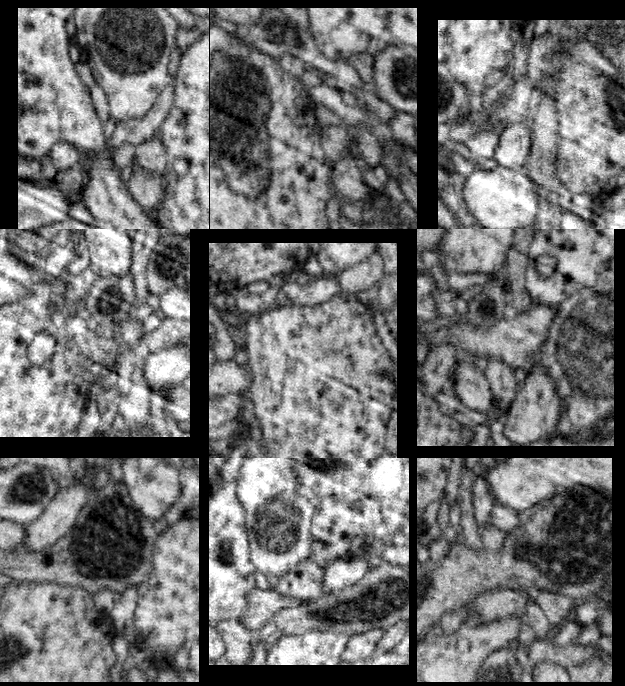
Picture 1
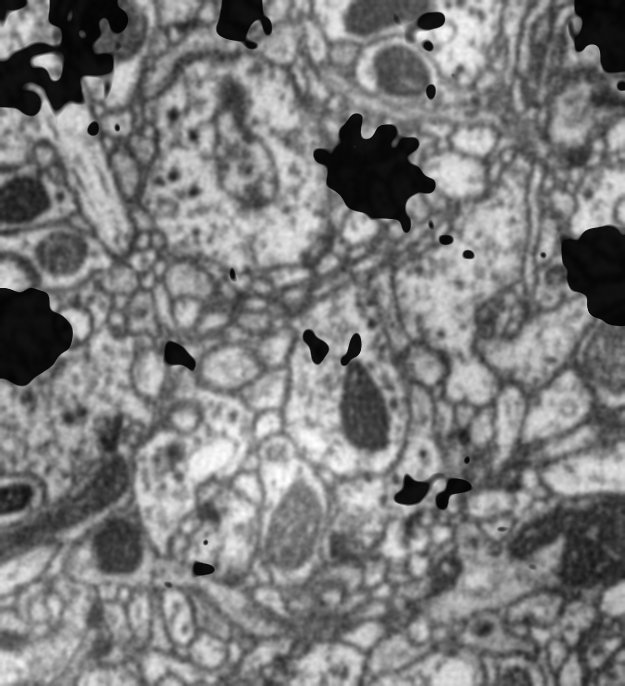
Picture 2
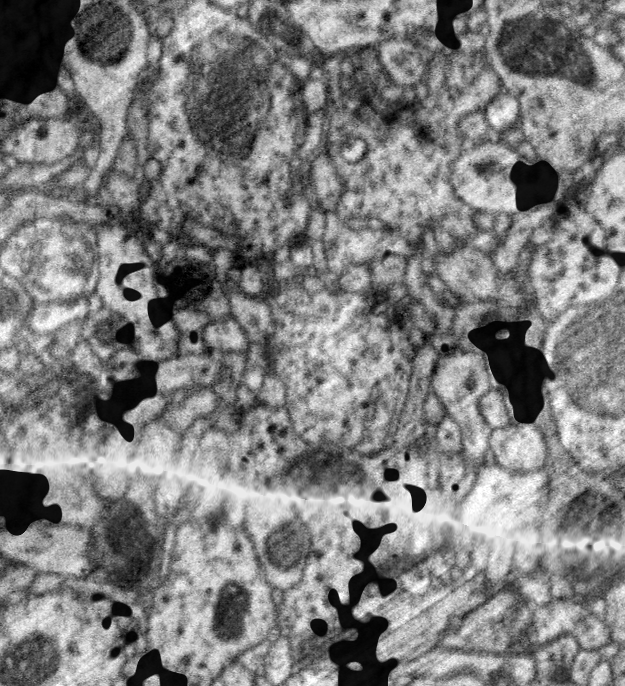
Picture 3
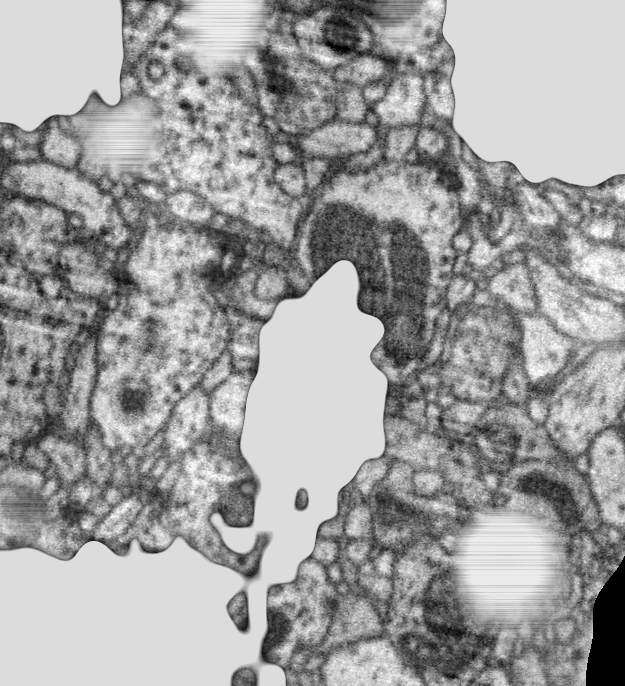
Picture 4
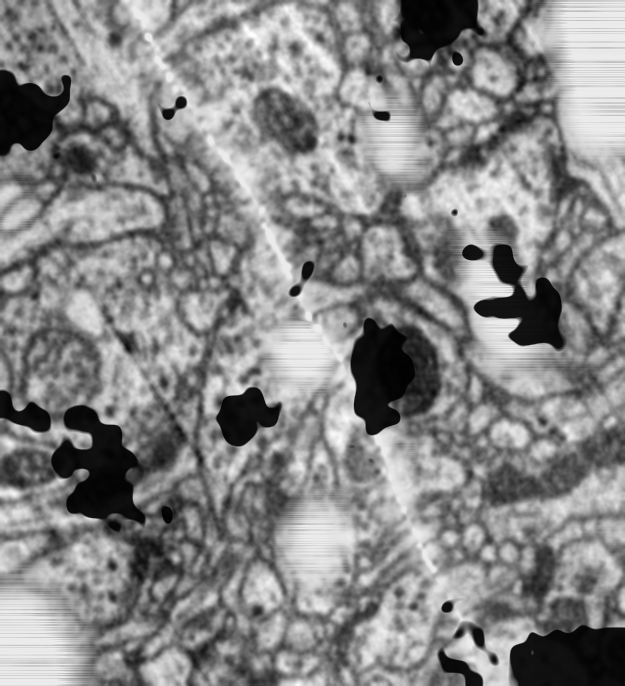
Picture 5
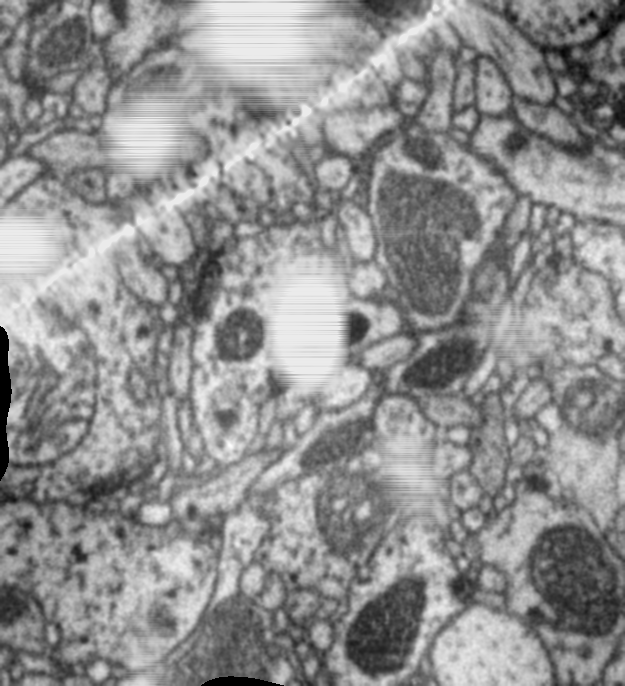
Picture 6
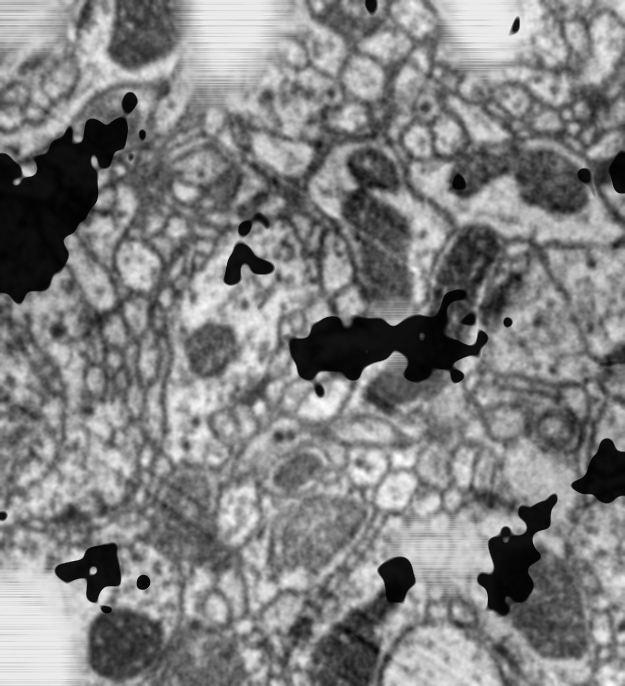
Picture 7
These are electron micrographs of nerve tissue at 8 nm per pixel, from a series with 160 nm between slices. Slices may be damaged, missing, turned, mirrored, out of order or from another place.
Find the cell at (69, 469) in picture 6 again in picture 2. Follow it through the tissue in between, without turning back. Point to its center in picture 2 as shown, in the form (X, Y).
(34, 407)

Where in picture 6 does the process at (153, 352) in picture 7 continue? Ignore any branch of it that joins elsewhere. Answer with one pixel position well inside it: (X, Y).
(180, 370)

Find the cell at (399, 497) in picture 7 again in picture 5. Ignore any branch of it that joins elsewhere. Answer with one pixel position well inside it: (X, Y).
(505, 434)

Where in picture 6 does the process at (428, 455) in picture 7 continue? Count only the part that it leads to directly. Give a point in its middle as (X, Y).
(491, 456)

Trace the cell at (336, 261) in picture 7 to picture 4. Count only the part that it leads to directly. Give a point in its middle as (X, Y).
(209, 139)

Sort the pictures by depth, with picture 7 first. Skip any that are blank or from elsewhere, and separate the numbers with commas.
7, 6, 4, 5, 2, 1, 3

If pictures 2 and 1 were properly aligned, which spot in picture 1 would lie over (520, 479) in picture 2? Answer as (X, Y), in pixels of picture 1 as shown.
(507, 474)

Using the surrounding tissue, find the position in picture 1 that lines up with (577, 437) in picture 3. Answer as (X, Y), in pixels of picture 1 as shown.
(573, 426)

